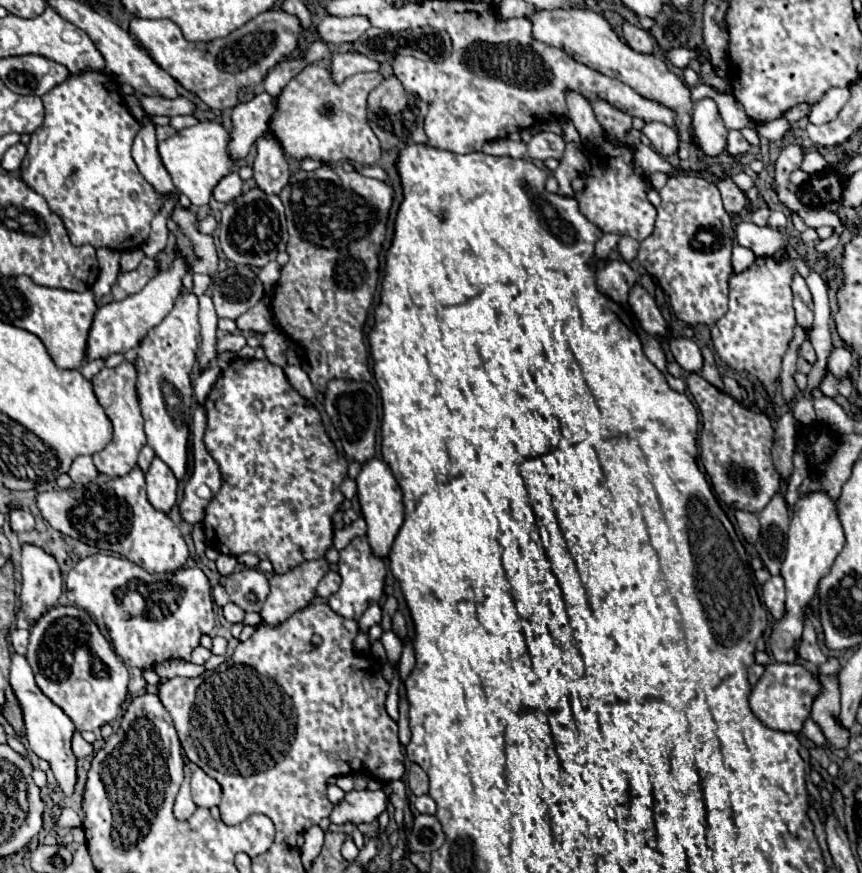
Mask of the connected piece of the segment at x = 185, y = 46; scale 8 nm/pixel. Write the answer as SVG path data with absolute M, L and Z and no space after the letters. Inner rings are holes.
M267 10L251 18L241 28L233 30L225 38L213 42L189 42L183 38L181 30L171 20L141 20L133 18L129 32L137 44L159 64L167 74L171 74L185 90L197 94L211 110L233 108L239 102L243 90L253 90L261 84L261 78L281 62L297 46L299 20L287 12Z

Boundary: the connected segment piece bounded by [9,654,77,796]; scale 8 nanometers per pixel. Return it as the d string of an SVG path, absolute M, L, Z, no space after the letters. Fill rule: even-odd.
M15 654L11 658L11 688L15 692L15 698L19 700L19 706L23 710L23 720L25 720L25 738L29 740L31 744L31 750L47 760L51 764L51 770L57 778L57 782L61 784L65 796L69 796L75 788L75 780L77 780L77 772L75 772L75 766L77 766L77 758L75 754L71 752L71 736L75 732L75 726L71 724L71 718L59 708L55 706L41 690L39 686L35 684L35 678L33 678L33 670L29 666L29 662L25 660L25 656L19 656Z

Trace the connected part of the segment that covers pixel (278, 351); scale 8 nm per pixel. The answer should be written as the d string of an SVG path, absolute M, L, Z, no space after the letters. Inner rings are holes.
M265 332L261 336L261 348L265 350L265 358L271 364L285 366L285 350L287 350L287 338L281 332Z

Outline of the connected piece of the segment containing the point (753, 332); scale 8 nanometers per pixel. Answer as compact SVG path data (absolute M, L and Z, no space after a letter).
M755 258L755 262L741 274L733 274L729 280L729 310L711 328L713 346L719 358L737 372L749 372L759 378L769 398L777 392L777 380L781 374L781 360L793 338L795 312L791 280L797 274L795 260Z

